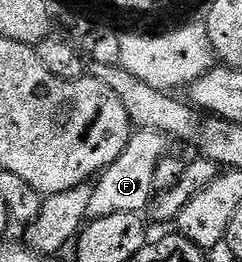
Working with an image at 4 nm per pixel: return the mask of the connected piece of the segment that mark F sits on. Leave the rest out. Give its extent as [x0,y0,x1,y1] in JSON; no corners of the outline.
[87,130,166,218]

